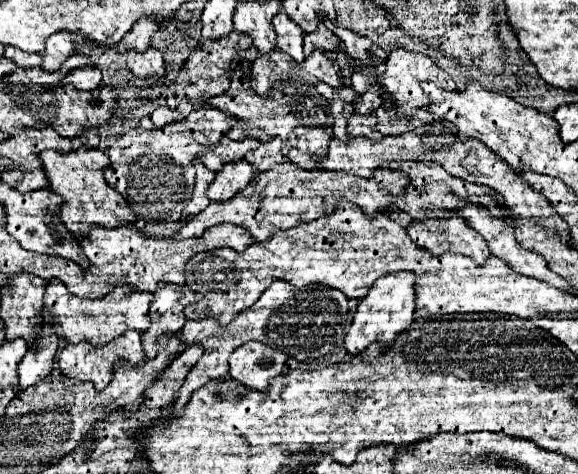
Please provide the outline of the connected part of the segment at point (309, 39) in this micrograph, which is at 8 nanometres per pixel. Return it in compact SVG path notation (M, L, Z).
M320 22L320 26L304 36L304 52L310 54L314 48L320 50L338 50L338 38Z

